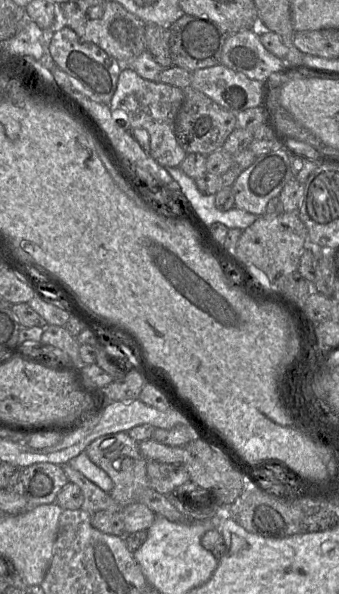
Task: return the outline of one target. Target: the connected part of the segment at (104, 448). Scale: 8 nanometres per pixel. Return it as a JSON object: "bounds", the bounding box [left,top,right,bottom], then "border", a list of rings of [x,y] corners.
{"bounds":[86,432,150,506],"border":[[[128,432],[107,434],[91,442],[86,450],[89,459],[103,469],[113,482],[110,496],[121,506],[138,502],[141,493],[150,487],[147,474],[147,460],[141,454],[139,443]]]}

